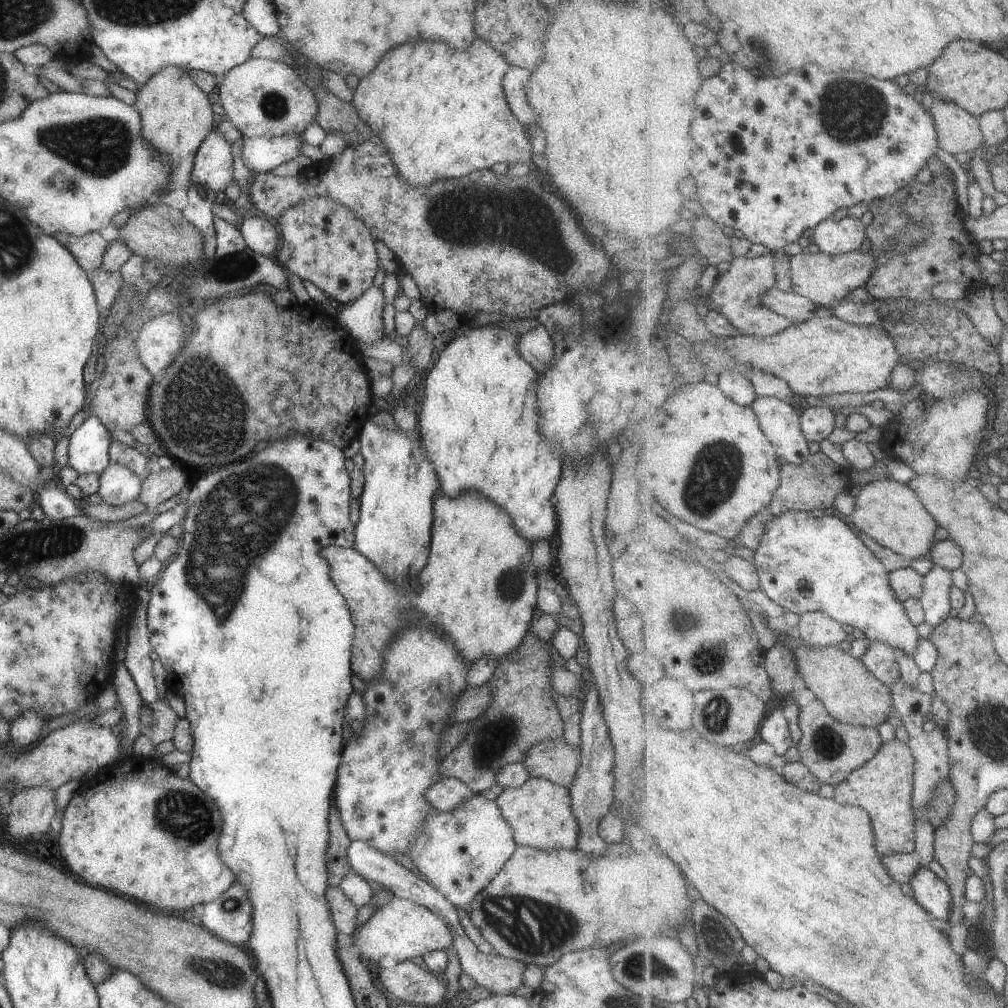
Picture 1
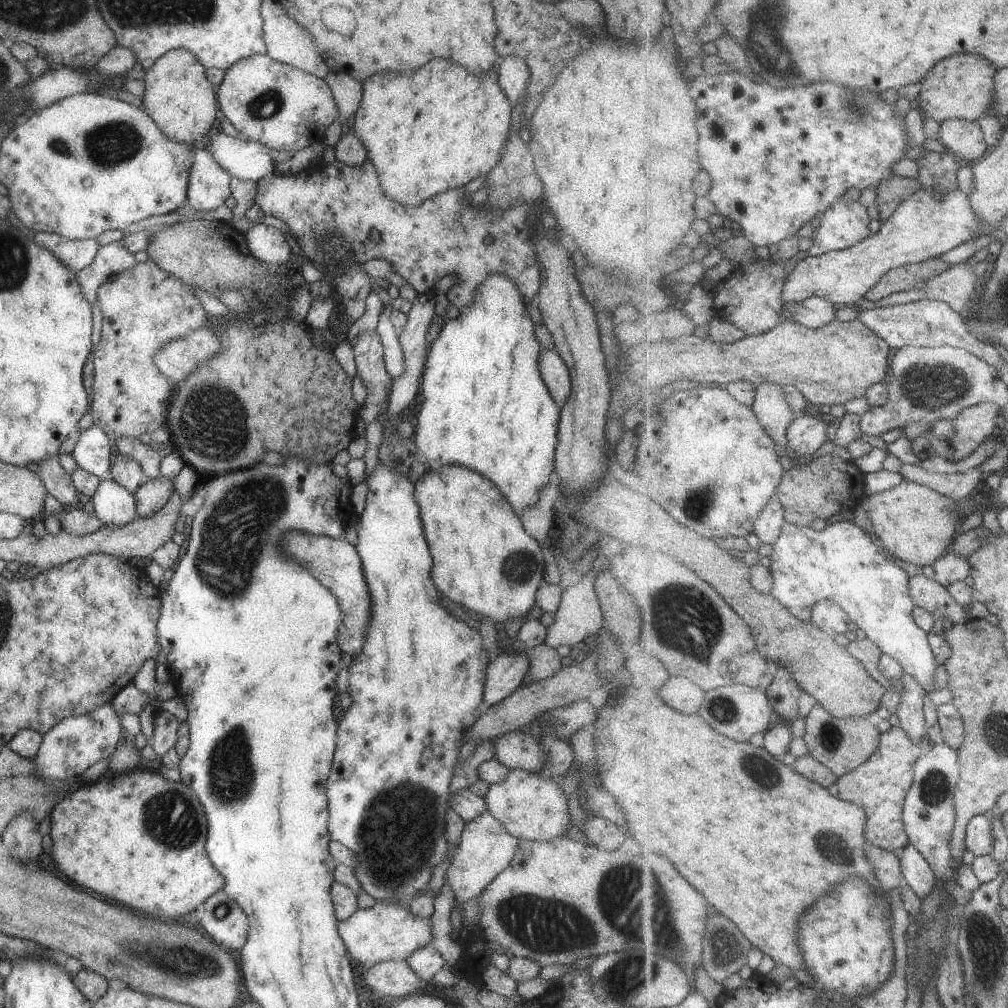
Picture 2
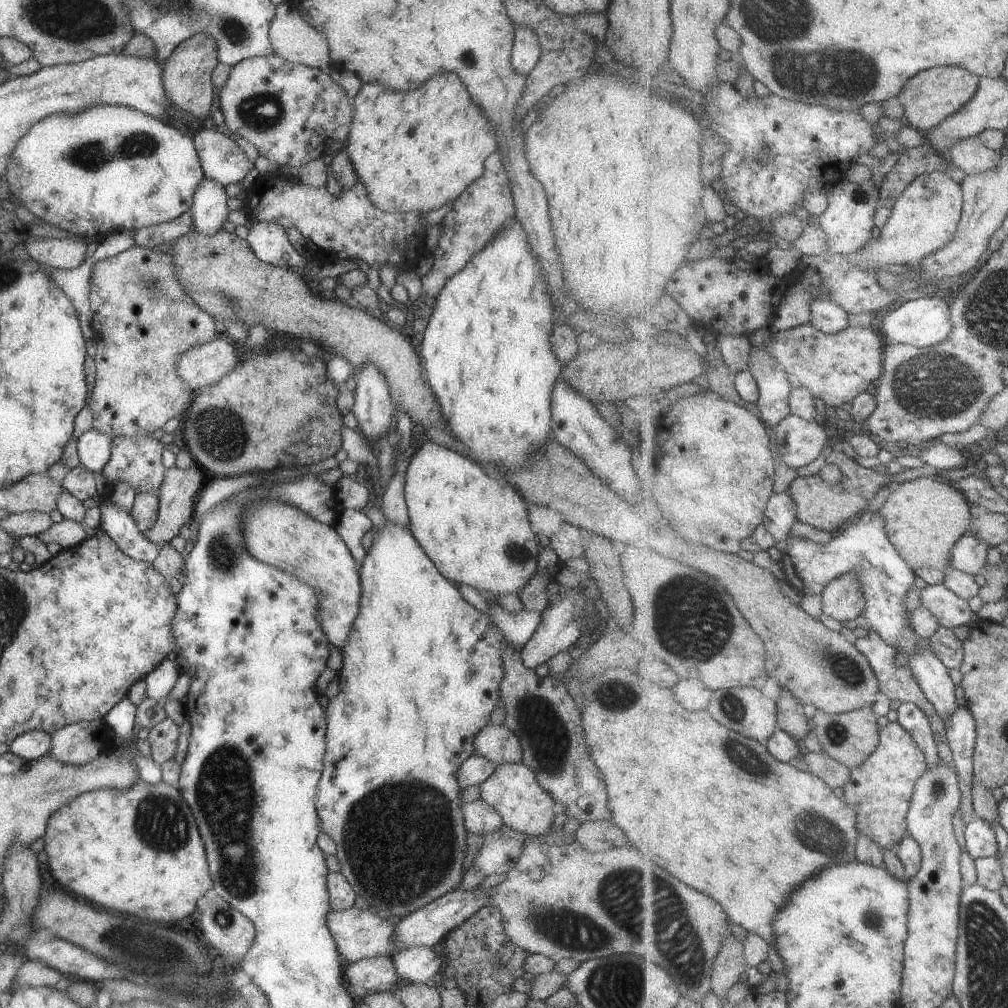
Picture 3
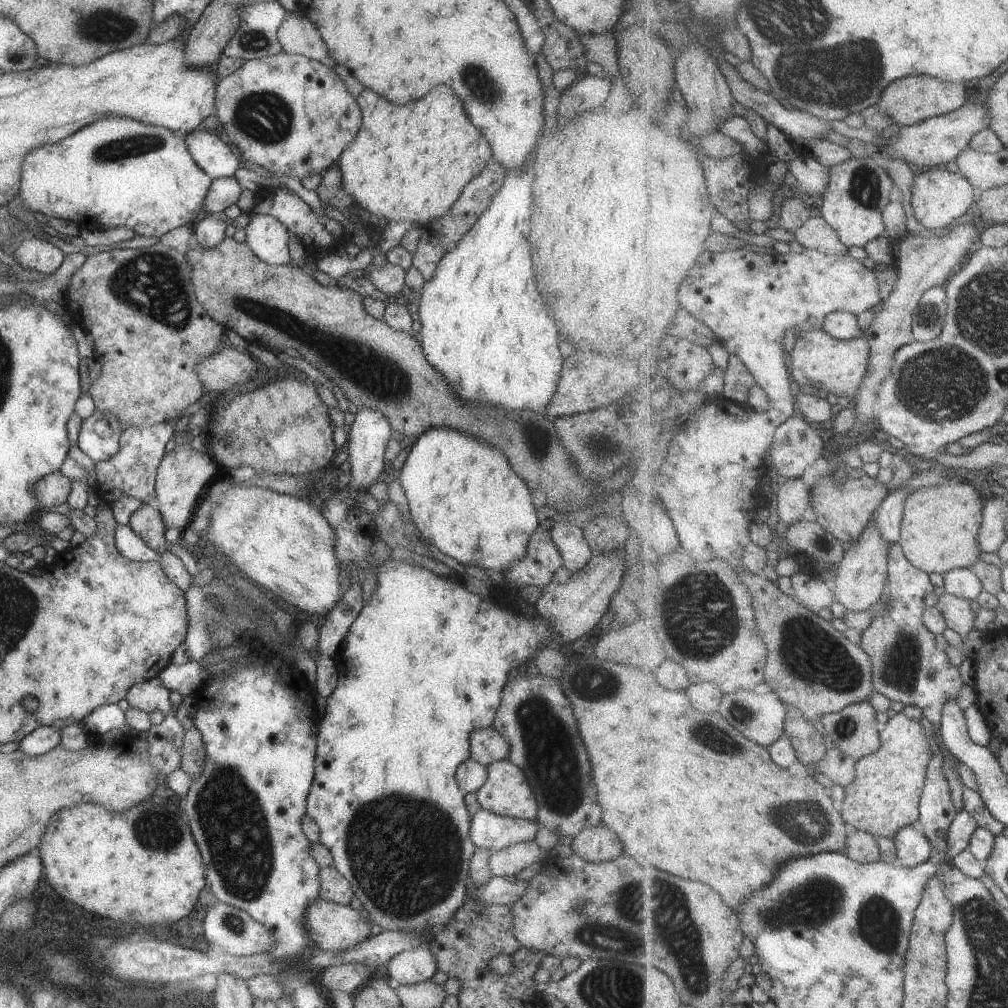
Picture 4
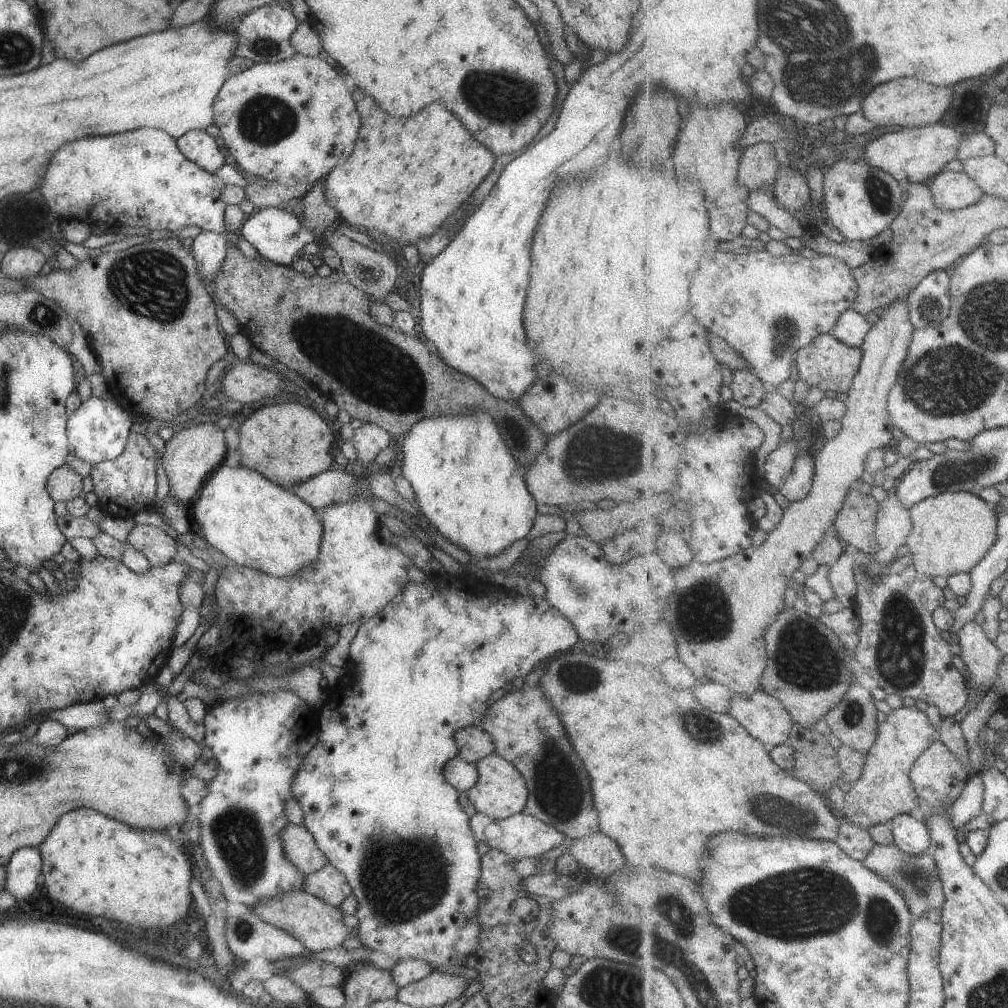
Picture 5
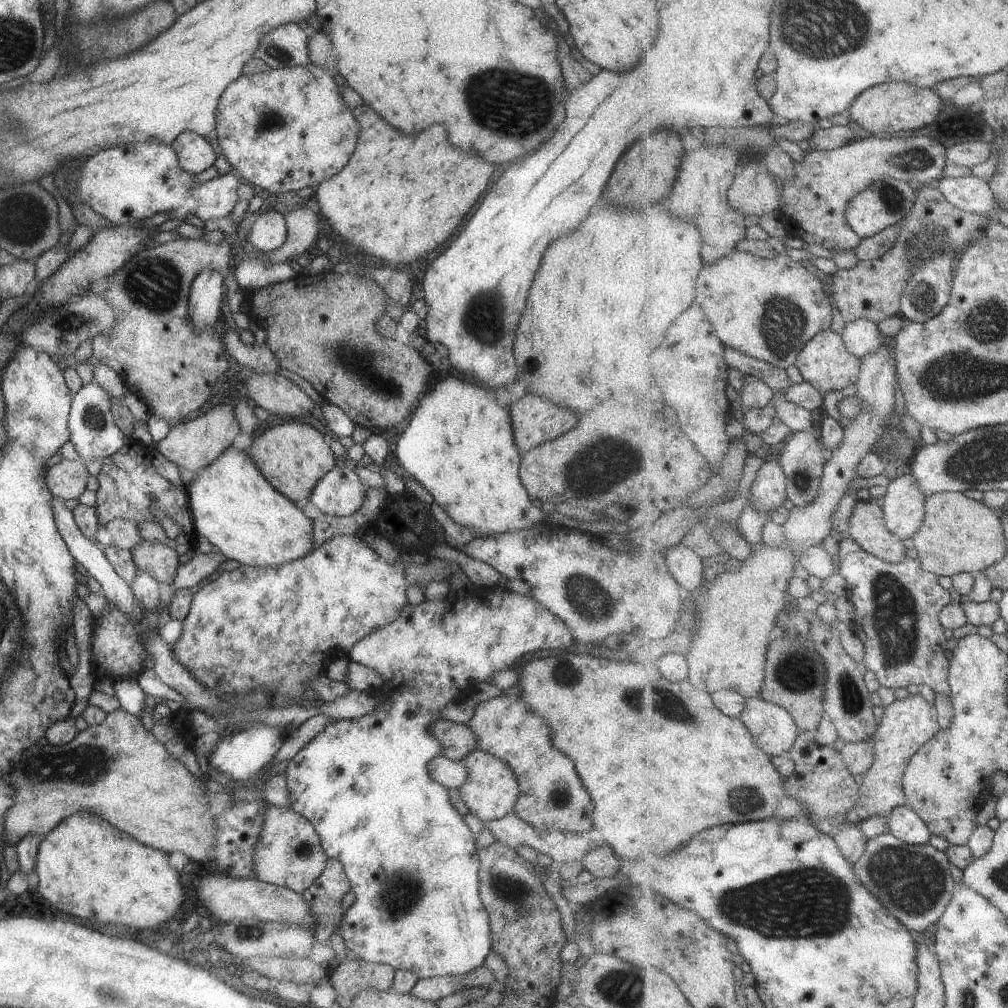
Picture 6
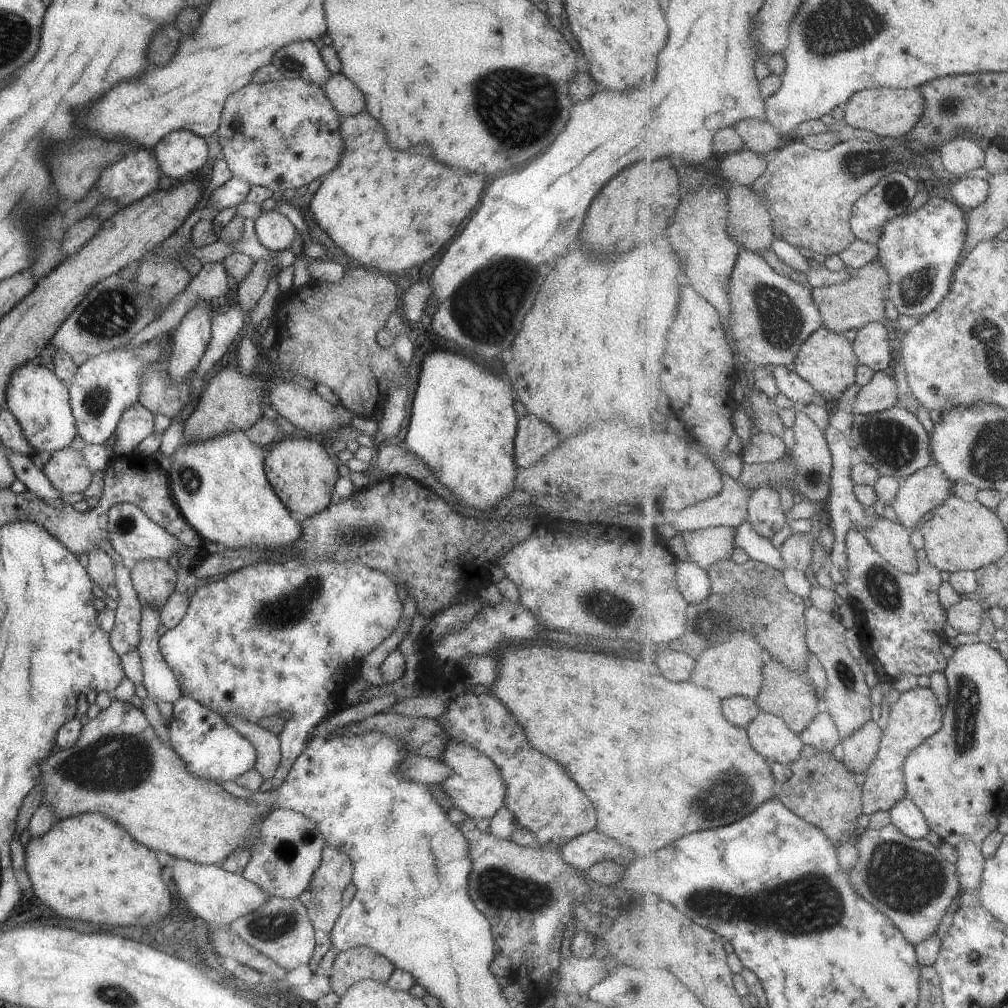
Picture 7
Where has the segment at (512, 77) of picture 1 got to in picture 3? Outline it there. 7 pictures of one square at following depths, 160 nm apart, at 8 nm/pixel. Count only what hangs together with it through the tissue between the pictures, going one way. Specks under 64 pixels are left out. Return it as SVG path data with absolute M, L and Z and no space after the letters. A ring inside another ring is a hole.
M521 25L514 29L510 65L517 74L526 76L535 66L539 53L537 35L527 25Z

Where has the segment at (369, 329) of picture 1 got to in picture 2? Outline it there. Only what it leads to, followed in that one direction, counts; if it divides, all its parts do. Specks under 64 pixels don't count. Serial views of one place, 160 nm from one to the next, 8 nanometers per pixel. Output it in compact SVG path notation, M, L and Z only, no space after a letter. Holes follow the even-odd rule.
M365 331L352 347L356 374L363 381L366 395L357 410L357 416L367 424L377 420L381 406L388 398L392 379L384 369L382 344L374 331Z

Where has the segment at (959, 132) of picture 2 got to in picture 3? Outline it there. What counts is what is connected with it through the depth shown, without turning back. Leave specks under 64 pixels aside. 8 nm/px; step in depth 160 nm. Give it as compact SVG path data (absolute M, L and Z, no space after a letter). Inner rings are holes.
M978 137L959 141L950 151L949 159L953 166L966 175L978 175L996 169L1002 161L1003 153L987 148Z

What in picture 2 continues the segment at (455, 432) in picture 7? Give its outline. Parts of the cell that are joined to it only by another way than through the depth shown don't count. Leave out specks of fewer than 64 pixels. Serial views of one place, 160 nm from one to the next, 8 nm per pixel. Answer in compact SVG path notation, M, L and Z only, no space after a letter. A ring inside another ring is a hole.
M446 464L439 470L431 471L426 469L421 477L414 483L414 497L420 510L421 526L423 534L428 544L429 552L432 556L432 567L430 568L430 577L434 587L440 592L440 596L445 596L457 604L463 604L467 610L477 614L478 620L483 616L490 618L496 628L501 628L507 620L513 620L518 616L527 617L527 611L534 604L534 596L543 575L543 558L541 557L540 544L531 538L524 530L517 514L506 502L504 496L493 486L493 483L478 472L461 465Z

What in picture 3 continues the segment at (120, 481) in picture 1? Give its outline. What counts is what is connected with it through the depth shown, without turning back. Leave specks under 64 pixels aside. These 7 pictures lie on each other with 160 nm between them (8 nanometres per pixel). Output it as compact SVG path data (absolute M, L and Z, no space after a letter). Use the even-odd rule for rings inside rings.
M109 494L103 500L97 498L97 507L100 512L100 528L118 549L129 558L144 563L152 563L157 556L155 545L146 540L136 527L130 513L119 510L110 500Z

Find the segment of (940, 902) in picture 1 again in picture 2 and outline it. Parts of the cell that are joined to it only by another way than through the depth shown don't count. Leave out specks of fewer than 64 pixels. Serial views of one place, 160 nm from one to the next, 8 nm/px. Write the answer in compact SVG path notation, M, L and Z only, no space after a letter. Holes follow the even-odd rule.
M909 844L905 847L902 850L900 861L905 880L911 885L919 898L926 898L928 894L933 892L932 888L936 884L936 878L932 866L915 846Z

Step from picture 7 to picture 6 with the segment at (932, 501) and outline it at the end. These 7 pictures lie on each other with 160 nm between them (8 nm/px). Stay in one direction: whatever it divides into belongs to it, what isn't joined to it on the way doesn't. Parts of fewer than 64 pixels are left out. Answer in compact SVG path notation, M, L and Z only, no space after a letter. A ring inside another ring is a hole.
M913 473L890 481L882 499L887 526L898 539L909 540L919 532L926 517L927 494Z

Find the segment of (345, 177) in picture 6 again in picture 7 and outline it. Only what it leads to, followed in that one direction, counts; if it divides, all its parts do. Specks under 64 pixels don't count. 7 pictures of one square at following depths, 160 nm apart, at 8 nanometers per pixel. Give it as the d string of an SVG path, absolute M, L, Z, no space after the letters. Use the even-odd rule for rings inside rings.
M366 110L341 118L338 131L341 140L343 141L341 158L335 165L335 168L332 168L329 172L324 174L319 187L315 193L312 194L309 198L310 201L307 203L308 210L313 214L314 221L318 227L326 232L336 246L341 248L345 253L345 256L347 256L347 258L349 258L355 265L377 269L380 273L385 275L389 275L391 272L401 272L406 268L409 268L409 266L416 266L427 262L443 242L447 242L449 238L455 236L459 222L461 222L465 216L469 216L469 210L479 202L479 196L481 196L481 192L483 192L483 188L485 188L485 175L463 174L463 172L445 168L443 164L439 164L439 162L435 162L435 160L431 158L431 152L429 152L427 146L413 146L413 148L403 150L403 152L387 148L385 136L383 136L383 130L381 130L379 122L373 120L373 118L367 114Z

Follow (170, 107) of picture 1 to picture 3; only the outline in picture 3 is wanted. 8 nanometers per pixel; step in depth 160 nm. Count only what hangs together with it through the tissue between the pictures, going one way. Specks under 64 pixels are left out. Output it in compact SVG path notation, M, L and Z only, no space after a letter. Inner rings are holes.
M195 33L182 40L163 60L162 87L173 108L189 112L199 119L205 119L208 116L209 106L213 102L213 85L210 74L218 63L216 56L214 38L205 33Z

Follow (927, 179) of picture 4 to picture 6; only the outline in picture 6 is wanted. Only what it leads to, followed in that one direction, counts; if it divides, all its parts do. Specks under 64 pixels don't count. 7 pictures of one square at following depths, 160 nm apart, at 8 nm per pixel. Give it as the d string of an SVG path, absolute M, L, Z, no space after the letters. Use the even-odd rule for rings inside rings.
M973 174L959 178L943 178L938 188L953 206L962 211L985 216L995 214L998 210L992 188Z

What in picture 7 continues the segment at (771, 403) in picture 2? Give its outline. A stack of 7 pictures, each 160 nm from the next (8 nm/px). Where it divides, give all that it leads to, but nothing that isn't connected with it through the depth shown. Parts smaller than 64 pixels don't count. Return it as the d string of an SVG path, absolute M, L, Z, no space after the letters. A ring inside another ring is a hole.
M741 249L735 270L733 270L733 284L730 283L730 300L732 301L732 324L729 331L729 339L732 340L731 348L735 349L741 358L749 359L761 365L783 365L794 364L803 343L810 336L824 326L824 316L816 305L815 296L810 285L804 285L786 274L777 272L764 259L761 254Z

